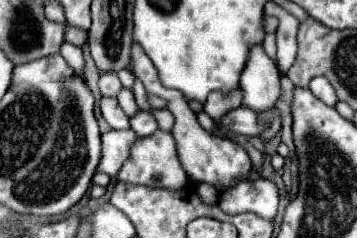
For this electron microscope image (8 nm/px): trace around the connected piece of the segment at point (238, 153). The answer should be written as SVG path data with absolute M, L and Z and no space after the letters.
M137 43L131 45L131 59L133 59L133 73L145 85L147 93L163 97L163 99L169 101L167 109L175 115L175 127L173 127L171 133L173 133L173 139L177 143L177 155L179 155L179 161L181 161L181 167L185 169L185 173L197 183L213 185L219 193L223 193L223 191L235 187L237 183L245 181L249 177L251 167L253 167L249 153L239 143L235 143L231 139L221 139L221 137L215 137L215 135L207 133L197 123L197 117L189 109L187 99L179 91L173 91L173 89L167 89L167 87L161 85L161 81L159 81L159 77L155 73L155 67L151 65L149 57L143 53L143 49Z

